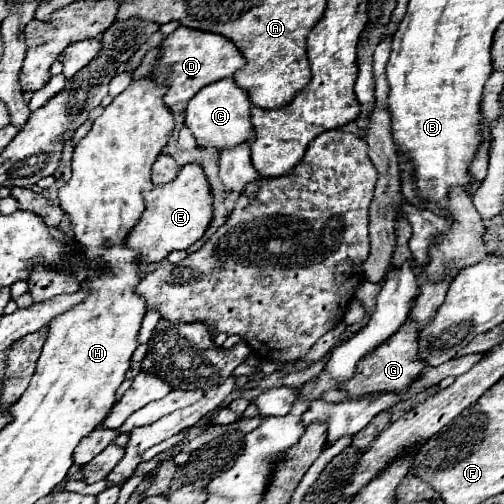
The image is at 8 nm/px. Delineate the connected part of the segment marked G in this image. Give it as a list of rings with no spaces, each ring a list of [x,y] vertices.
[[[408,320],[408,324],[402,326],[402,330],[398,330],[386,344],[378,346],[374,352],[370,352],[370,356],[364,356],[358,362],[358,370],[354,374],[354,378],[350,382],[346,382],[346,386],[342,386],[350,396],[360,396],[360,394],[368,394],[368,392],[390,392],[390,394],[398,394],[398,392],[406,392],[406,388],[410,388],[410,384],[420,376],[420,372],[424,372],[428,364],[422,364],[422,360],[418,360],[418,330],[416,324]]]

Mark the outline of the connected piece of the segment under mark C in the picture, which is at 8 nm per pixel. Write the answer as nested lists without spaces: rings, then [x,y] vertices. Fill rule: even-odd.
[[[226,78],[216,84],[208,84],[206,88],[202,88],[202,92],[198,92],[198,96],[194,96],[194,100],[188,102],[186,126],[194,134],[200,148],[208,146],[216,150],[234,148],[236,144],[244,144],[254,138],[254,128],[250,124],[250,110],[252,104],[246,92],[242,92],[242,88],[238,88],[238,84],[232,78]]]

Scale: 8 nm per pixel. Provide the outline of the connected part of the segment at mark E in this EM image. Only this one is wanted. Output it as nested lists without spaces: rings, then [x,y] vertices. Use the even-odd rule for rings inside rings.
[[[186,164],[172,182],[156,186],[146,194],[146,208],[138,224],[126,236],[126,246],[138,250],[138,264],[162,262],[172,250],[186,250],[194,244],[212,220],[212,194],[210,184],[198,164]]]

